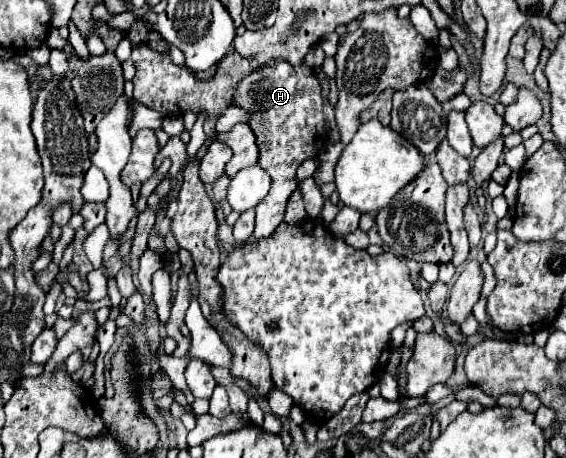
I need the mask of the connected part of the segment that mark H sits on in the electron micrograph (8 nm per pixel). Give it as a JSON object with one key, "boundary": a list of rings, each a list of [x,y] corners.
{"boundary":[[[276,58],[266,66],[252,70],[238,82],[238,88],[232,96],[232,104],[244,108],[250,118],[248,126],[256,136],[260,150],[258,164],[270,174],[272,186],[266,198],[256,206],[256,228],[254,236],[266,238],[276,230],[284,218],[286,202],[290,194],[298,188],[296,168],[306,160],[320,154],[320,148],[326,144],[326,120],[322,114],[322,94],[316,72],[306,66],[292,66],[288,60]]]}

